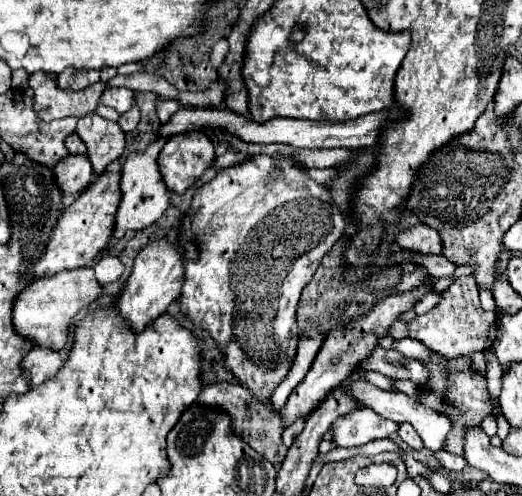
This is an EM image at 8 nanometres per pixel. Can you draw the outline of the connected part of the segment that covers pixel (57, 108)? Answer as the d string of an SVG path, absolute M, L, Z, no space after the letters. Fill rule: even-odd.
M37 71L29 77L29 85L35 91L35 111L43 121L55 121L63 117L85 117L95 113L99 107L99 97L105 87L87 87L83 91L59 91L55 87L55 75Z

